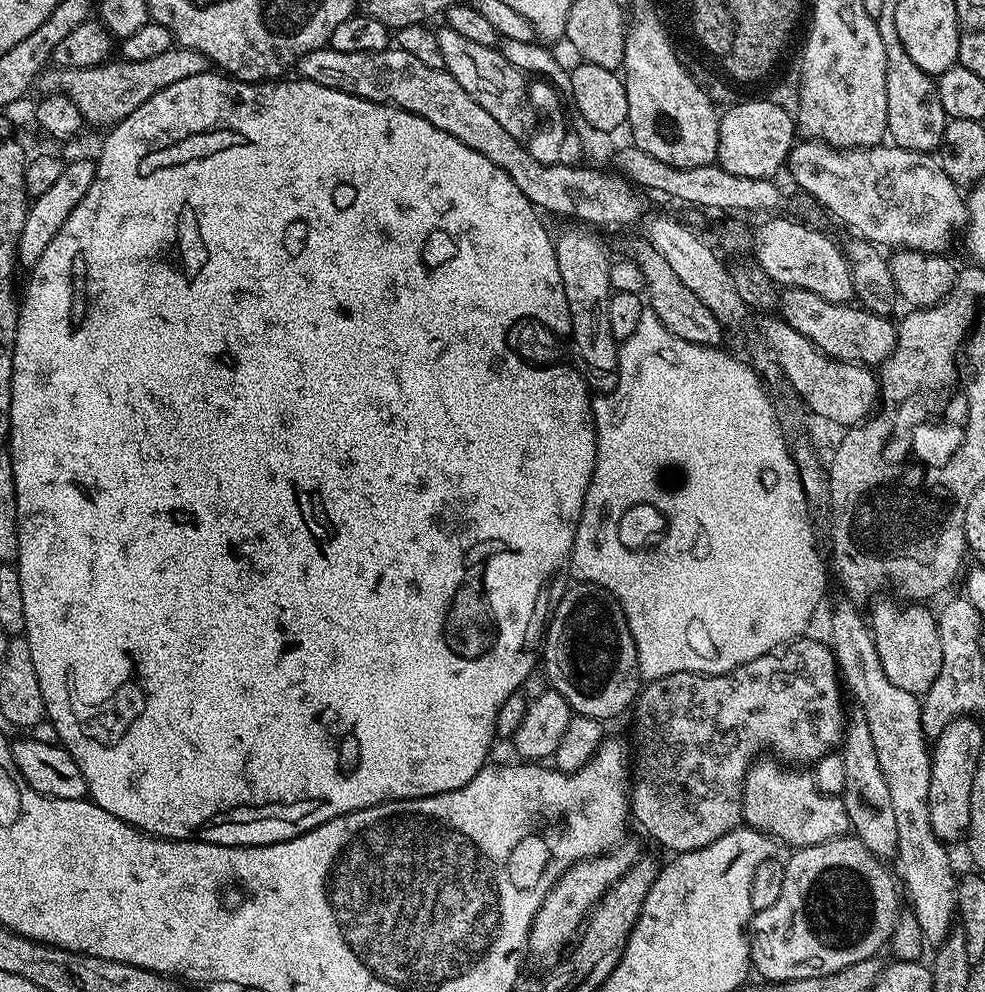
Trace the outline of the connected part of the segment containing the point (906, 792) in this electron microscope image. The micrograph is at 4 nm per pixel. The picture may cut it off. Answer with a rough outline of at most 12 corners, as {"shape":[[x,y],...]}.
{"shape":[[857,603],[832,608],[843,687],[870,722],[898,821],[894,864],[925,945],[946,942],[958,876],[930,826],[917,693],[886,678]]}

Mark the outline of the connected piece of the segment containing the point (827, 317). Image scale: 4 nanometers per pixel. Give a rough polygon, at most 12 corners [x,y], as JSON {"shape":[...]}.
{"shape":[[784,288],[778,312],[830,358],[883,365],[887,315]]}

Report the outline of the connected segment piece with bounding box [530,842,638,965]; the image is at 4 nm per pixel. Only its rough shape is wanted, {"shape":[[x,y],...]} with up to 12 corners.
{"shape":[[631,842],[580,860],[552,883],[530,953],[565,955],[600,899],[632,869]]}

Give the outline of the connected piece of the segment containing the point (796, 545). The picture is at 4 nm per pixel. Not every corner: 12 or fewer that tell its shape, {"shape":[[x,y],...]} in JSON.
{"shape":[[645,310],[570,557],[644,682],[828,588],[750,363]]}

